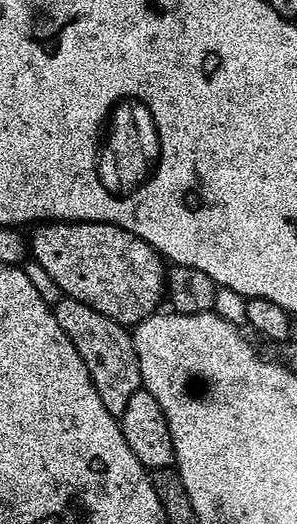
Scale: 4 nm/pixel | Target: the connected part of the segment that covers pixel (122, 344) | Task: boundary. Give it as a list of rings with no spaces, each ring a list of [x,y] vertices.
[[[68,297],[61,298],[55,304],[53,316],[55,321],[59,321],[59,329],[63,329],[67,337],[71,337],[71,345],[75,345],[79,357],[83,357],[83,365],[87,365],[87,373],[91,373],[91,381],[99,393],[99,401],[103,401],[103,409],[107,409],[107,413],[114,417],[120,417],[123,409],[127,409],[127,401],[131,401],[135,392],[142,390],[139,357],[135,353],[132,334],[122,324],[111,321],[111,317],[103,317],[103,313],[91,309],[91,305],[83,305],[83,301]]]

